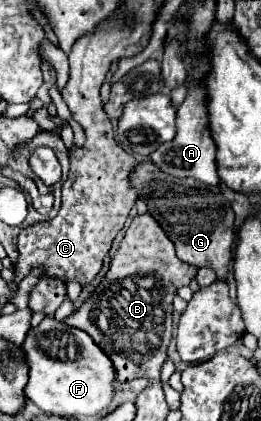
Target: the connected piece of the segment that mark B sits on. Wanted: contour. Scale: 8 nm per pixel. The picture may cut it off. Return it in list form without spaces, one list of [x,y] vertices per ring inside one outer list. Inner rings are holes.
[[[150,214],[136,216],[110,260],[110,270],[104,280],[64,322],[84,330],[120,374],[134,370],[134,376],[144,376],[154,382],[160,378],[160,368],[172,338],[172,298],[180,286],[188,286],[196,278],[196,272],[194,266],[176,258],[172,240]]]

